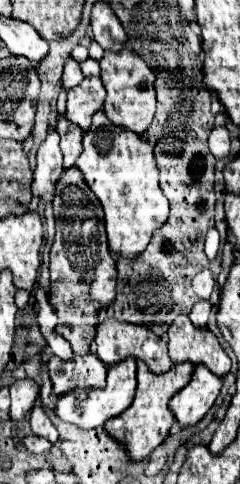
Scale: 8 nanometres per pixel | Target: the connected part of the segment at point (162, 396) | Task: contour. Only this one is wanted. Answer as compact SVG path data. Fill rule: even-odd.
M138 362L138 390L136 390L134 402L122 414L114 416L112 420L108 420L104 424L104 428L110 436L114 436L122 444L126 444L132 460L142 460L142 458L150 456L154 452L154 448L158 448L164 442L164 438L168 436L170 426L174 422L172 410L168 408L168 400L180 388L184 388L184 384L190 382L192 372L194 372L192 364L172 364L172 368L168 372L156 376L154 372L148 372L148 366L144 362Z

